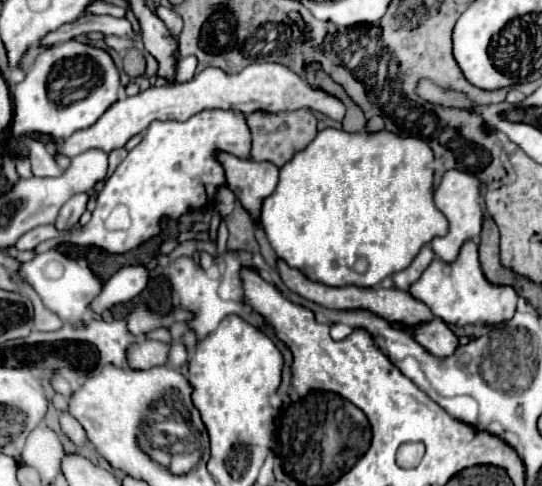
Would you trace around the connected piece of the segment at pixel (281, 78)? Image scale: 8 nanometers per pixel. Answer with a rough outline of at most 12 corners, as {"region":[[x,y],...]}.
{"region":[[278,63],[120,97],[58,147],[112,151],[152,121],[204,109],[312,109],[342,121],[342,101]]}

